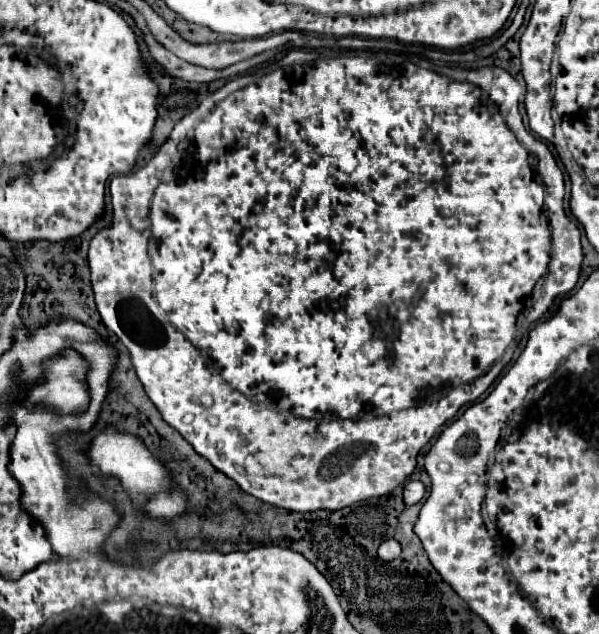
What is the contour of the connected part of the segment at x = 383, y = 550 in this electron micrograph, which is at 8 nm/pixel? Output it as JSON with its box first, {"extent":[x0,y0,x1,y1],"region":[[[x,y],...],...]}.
{"extent":[378,538,400,562],"region":[[[394,538],[384,540],[384,542],[380,544],[380,548],[378,548],[378,556],[380,556],[384,562],[390,562],[390,560],[398,558],[398,554],[400,554],[400,544],[398,544]]]}

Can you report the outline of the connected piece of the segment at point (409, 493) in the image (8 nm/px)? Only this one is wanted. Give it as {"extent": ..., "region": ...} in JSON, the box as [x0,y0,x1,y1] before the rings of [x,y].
{"extent":[404,480,426,506],"region":[[[420,480],[406,482],[406,486],[404,486],[404,502],[406,502],[406,506],[418,504],[424,498],[424,494],[426,494],[426,486]]]}

